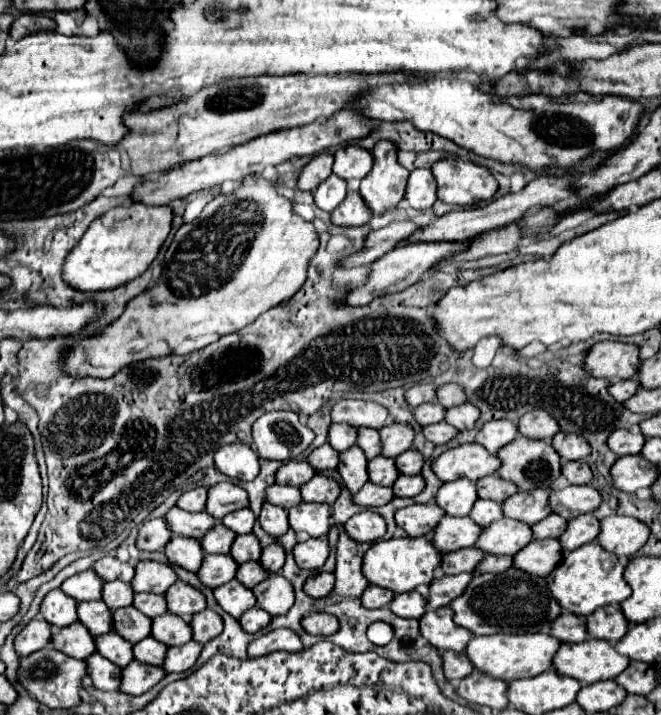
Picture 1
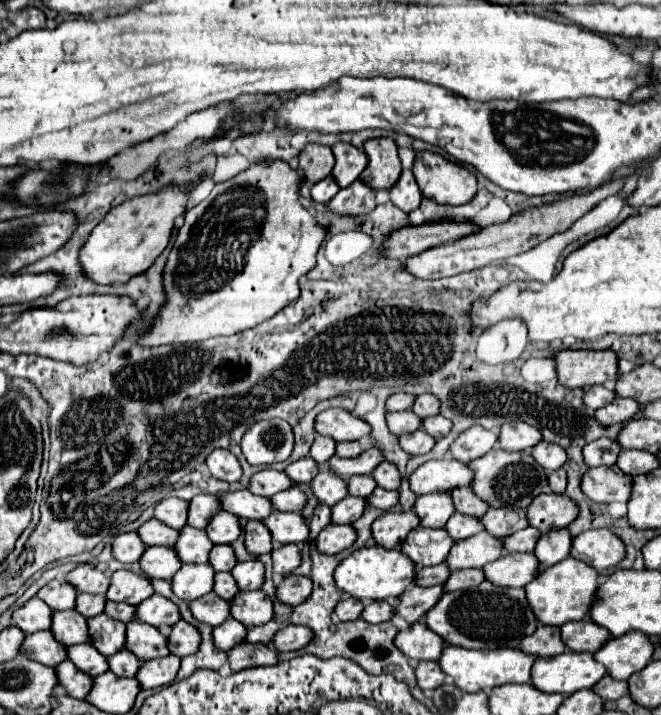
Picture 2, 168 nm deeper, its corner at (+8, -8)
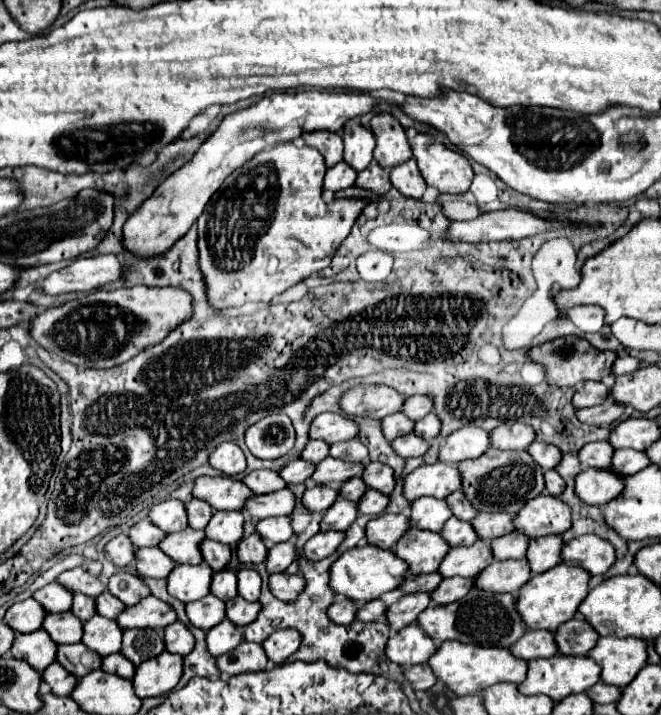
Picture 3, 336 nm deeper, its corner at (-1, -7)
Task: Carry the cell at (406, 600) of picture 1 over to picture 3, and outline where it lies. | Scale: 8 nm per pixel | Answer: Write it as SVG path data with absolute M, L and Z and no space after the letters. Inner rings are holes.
M376 599L372 603L364 603L358 613L356 613L356 619L358 621L378 621L378 619L384 619L384 611L386 611L386 605Z

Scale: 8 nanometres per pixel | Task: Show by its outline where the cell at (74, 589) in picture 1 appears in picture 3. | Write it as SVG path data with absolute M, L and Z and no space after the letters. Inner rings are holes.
M50 583L42 589L38 589L32 595L48 613L62 613L62 611L70 611L72 607L72 593L68 589L64 589L60 583Z

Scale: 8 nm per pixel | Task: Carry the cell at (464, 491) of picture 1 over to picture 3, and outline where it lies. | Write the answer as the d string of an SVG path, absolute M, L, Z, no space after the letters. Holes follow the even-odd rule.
M420 497L412 501L412 515L410 515L410 527L424 529L424 531L442 531L442 525L452 517L452 511L448 509L444 499L432 499L432 497Z

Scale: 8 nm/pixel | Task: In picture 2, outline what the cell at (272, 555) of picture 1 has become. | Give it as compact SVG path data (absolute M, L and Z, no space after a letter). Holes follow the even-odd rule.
M249 560L249 562L239 562L231 574L235 576L239 590L257 590L263 586L265 578L265 566L259 560Z

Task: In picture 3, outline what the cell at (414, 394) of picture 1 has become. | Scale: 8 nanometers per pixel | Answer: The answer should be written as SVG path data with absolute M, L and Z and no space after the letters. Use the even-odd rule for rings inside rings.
M356 385L342 393L338 405L348 417L384 419L400 411L404 397L388 385Z

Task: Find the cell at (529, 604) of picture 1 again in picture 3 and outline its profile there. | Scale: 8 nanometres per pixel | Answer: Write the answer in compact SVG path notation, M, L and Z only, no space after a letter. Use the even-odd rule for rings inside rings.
M472 589L464 599L444 607L434 603L428 605L418 615L416 625L426 631L428 637L436 639L436 643L458 639L462 643L480 647L510 647L526 631L520 615L516 613L516 599L510 593L486 593L480 589Z

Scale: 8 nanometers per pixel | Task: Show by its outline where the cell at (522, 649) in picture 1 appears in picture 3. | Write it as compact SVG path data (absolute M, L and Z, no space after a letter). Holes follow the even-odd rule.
M444 641L438 651L428 659L428 665L432 667L434 675L446 683L448 689L452 689L456 695L472 695L480 693L490 685L508 681L508 683L522 683L528 671L528 663L514 657L508 649L500 647L476 647L476 645L464 645L460 641Z

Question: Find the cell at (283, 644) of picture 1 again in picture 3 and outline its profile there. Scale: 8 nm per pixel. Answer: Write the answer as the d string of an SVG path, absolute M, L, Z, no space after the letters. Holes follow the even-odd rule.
M242 641L236 649L230 653L224 653L216 657L216 667L220 669L222 675L238 675L246 671L264 671L266 669L266 655L262 645Z

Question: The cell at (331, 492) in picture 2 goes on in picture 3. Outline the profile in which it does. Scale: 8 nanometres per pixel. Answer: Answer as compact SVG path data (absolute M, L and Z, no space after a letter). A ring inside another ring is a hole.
M318 485L318 487L308 487L302 495L302 505L310 511L326 511L328 507L332 507L332 503L338 497L338 489L328 487L328 485Z

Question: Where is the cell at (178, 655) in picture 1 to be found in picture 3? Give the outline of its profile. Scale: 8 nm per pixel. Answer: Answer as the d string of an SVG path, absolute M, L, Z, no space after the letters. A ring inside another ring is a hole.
M162 651L162 655L146 659L136 667L136 675L132 677L134 693L140 699L166 695L178 685L180 677L182 677L182 655Z

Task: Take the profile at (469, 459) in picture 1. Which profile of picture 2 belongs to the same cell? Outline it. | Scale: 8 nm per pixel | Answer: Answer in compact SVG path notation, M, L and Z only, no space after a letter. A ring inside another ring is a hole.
M455 458L425 462L409 476L411 490L417 496L431 492L451 492L459 486L471 486L471 480L471 468Z

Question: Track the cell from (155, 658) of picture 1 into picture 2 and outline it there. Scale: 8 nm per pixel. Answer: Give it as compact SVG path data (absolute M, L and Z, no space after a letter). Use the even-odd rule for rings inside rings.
M123 648L115 656L109 658L109 668L117 676L133 678L139 672L139 668L141 668L141 660L137 656L131 656L131 652L127 652L127 648Z

